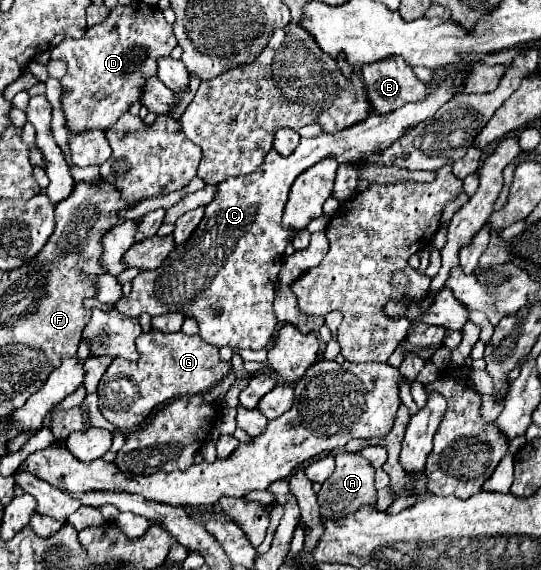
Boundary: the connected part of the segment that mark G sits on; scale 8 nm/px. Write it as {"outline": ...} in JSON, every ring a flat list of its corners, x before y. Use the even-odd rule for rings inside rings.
{"outline":[[148,332,136,340,140,360,128,361,115,357,98,384,98,408,102,416,120,430,132,430,140,426,150,412,170,398,192,396,208,392,224,376,228,376,232,364,220,362,218,348,206,344,200,336,186,336,182,332,162,334]]}

